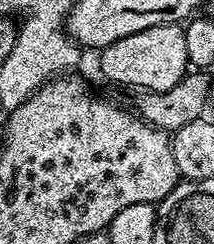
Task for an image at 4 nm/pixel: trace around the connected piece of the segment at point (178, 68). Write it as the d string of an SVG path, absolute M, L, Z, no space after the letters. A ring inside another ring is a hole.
M176 23L158 24L157 27L142 29L141 32L122 37L121 40L114 41L109 47L103 48L99 52L100 71L112 83L121 83L124 87L140 87L141 92L165 91L174 85L189 70L190 64L186 57L186 37L183 26Z

